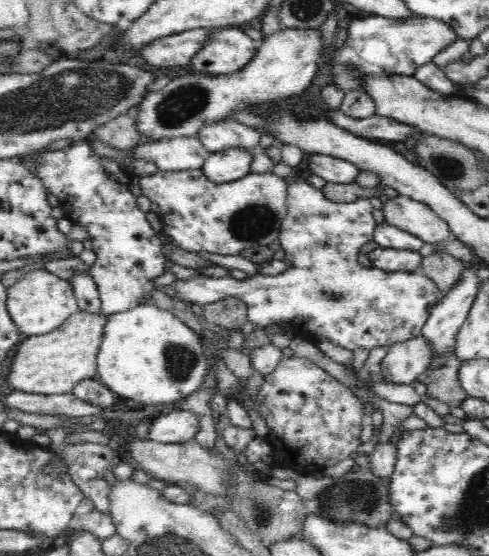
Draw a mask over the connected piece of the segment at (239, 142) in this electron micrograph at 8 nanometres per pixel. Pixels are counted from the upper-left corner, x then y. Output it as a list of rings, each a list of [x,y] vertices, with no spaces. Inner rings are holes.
[[[233,118],[220,121],[202,128],[197,135],[206,150],[214,153],[224,149],[240,148],[253,152],[260,147],[261,132],[240,124]]]

